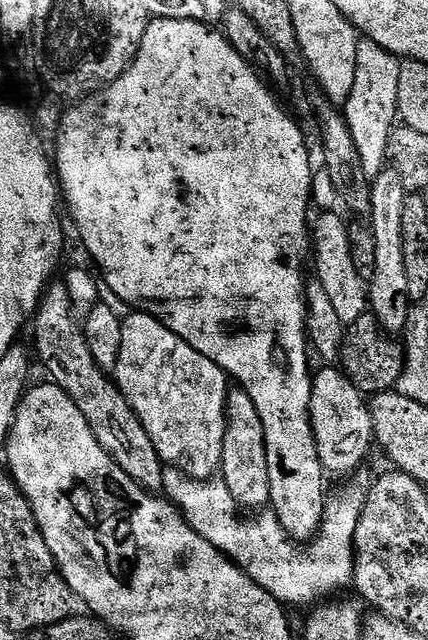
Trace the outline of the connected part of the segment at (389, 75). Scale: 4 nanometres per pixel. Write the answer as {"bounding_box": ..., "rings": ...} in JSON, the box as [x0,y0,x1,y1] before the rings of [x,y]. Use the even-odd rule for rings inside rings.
{"bounding_box":[344,39,400,181],"rings":[[[359,39],[356,46],[356,82],[352,94],[348,94],[344,105],[344,115],[348,130],[352,130],[352,142],[356,142],[356,154],[360,156],[360,166],[369,180],[374,181],[387,167],[386,151],[390,148],[390,135],[394,132],[394,120],[399,119],[398,94],[400,84],[400,60],[376,46],[376,42]]]}

